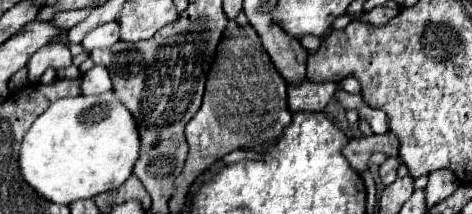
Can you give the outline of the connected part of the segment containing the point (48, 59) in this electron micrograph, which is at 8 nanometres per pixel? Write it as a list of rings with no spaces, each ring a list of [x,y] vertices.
[[[53,41],[29,57],[29,83],[37,83],[43,75],[43,71],[49,67],[59,69],[59,67],[67,67],[67,65],[71,65],[69,47],[61,41]]]

